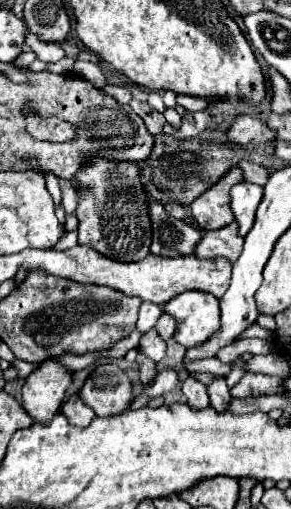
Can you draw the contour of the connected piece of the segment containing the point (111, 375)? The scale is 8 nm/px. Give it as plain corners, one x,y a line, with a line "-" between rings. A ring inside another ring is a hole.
98,364
86,378
78,396
102,418
122,412
134,398
132,382
116,364

